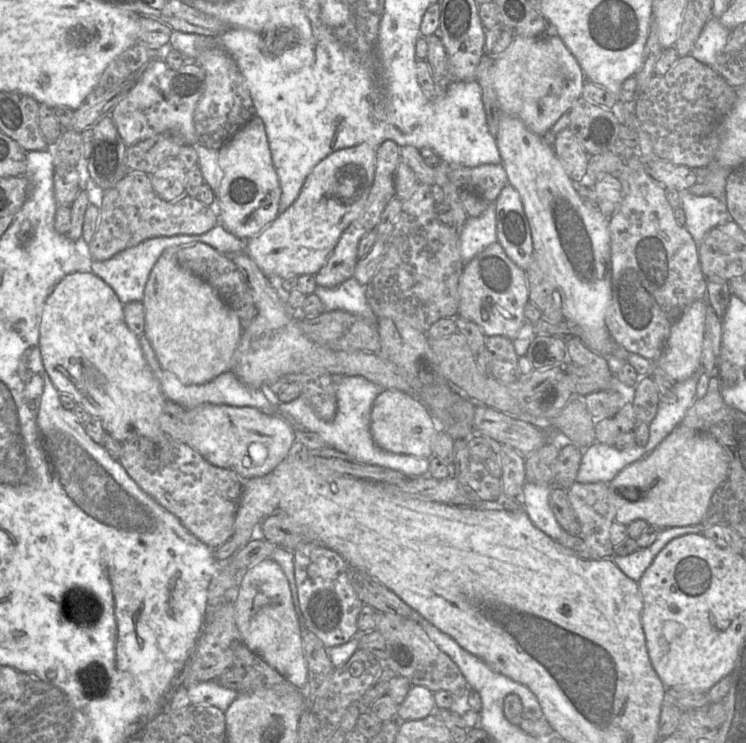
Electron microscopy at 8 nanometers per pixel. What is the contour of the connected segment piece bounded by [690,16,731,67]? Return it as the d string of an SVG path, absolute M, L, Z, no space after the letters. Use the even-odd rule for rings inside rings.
M712 16L703 27L690 56L711 67L718 54L725 47L730 33L729 29Z

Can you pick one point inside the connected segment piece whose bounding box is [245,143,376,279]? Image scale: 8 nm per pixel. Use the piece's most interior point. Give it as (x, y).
(299, 241)

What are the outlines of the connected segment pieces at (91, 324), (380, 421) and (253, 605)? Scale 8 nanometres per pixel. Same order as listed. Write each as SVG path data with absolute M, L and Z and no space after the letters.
M77 271L66 275L57 283L46 299L43 308L39 328L39 348L42 362L51 382L59 393L67 393L72 396L77 404L80 404L91 416L101 421L106 433L110 434L113 438L124 441L129 436L140 435L152 440L164 439L164 436L167 435L160 426L159 416L167 399L143 355L138 336L134 334L125 323L123 307L124 304L119 300L113 289L91 271Z
M382 389L371 410L371 434L382 449L395 453L430 459L432 437L440 429L428 408L416 398L397 389Z
M268 558L241 576L235 602L235 621L241 641L287 681L300 690L308 682L308 666L304 656L303 639L293 606L288 580L280 566Z

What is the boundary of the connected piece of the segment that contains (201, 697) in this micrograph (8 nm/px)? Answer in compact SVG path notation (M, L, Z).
M214 680L192 683L186 689L191 704L215 706L223 713L239 695L237 690L222 687Z

